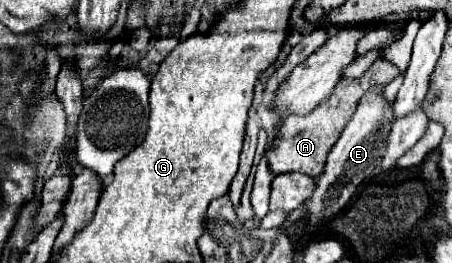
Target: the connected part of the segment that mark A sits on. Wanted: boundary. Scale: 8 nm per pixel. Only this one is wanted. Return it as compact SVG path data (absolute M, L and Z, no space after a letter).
M379 58L371 64L371 68L361 78L343 78L339 82L339 86L333 90L331 98L327 102L321 102L313 112L309 112L305 116L299 116L299 114L287 116L283 122L283 130L281 130L283 138L279 138L279 146L275 146L275 150L269 150L269 154L267 154L267 158L271 162L271 170L275 170L275 174L303 172L311 178L317 178L323 172L329 150L341 136L345 124L351 120L351 116L353 116L359 100L365 96L365 92L371 86L387 86L399 74L401 74L401 70L395 64L387 62L385 58Z

